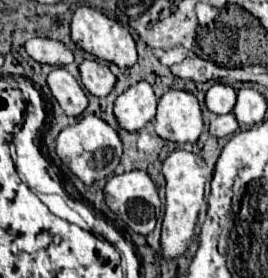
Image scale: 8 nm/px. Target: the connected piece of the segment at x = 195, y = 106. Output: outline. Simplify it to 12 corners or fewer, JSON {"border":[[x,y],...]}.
{"border":[[169,89],[157,105],[155,133],[195,143],[203,115],[195,95]]}

